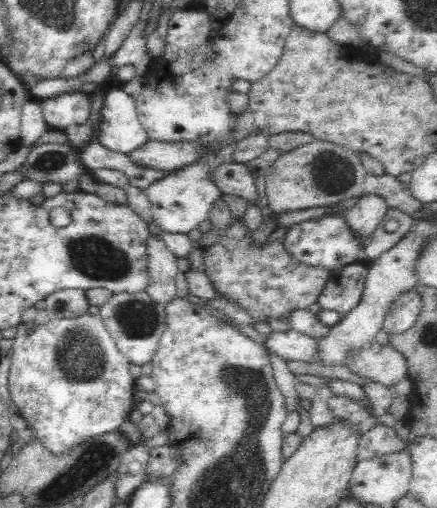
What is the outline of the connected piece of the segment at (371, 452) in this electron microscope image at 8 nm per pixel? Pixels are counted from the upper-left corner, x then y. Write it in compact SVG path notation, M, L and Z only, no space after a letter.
M376 424L361 434L357 448L357 460L368 460L397 453L406 449L407 444L408 441L400 439L392 427Z

